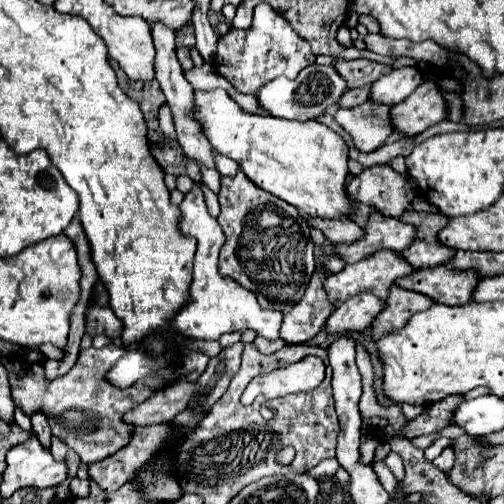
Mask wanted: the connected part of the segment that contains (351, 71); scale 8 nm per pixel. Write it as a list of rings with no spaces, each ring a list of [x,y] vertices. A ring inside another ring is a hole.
[[[336,60],[334,68],[348,82],[348,88],[366,86],[372,80],[376,80],[382,74],[388,74],[392,70],[392,66],[384,66],[384,64],[370,62],[370,60],[342,60],[342,62]]]

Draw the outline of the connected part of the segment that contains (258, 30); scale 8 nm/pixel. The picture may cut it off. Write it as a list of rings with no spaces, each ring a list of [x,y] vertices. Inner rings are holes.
[[[260,2],[254,8],[254,22],[250,30],[236,30],[232,28],[228,34],[220,36],[218,52],[214,56],[212,66],[226,78],[238,92],[254,94],[256,88],[272,82],[278,76],[296,78],[302,68],[314,62],[314,54],[308,48],[306,40],[300,40],[292,26],[284,16],[280,16],[270,4]]]

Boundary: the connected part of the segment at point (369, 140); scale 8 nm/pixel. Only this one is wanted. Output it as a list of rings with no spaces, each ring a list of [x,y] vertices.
[[[368,100],[354,108],[340,108],[334,114],[334,120],[352,136],[360,152],[372,152],[380,148],[394,132],[388,116],[390,110],[392,106],[372,104],[372,100]]]

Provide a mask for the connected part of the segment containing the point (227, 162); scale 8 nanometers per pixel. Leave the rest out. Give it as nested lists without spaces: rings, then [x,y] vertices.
[[[213,150],[213,156],[215,160],[216,169],[219,171],[221,176],[234,176],[238,172],[238,164],[236,161],[221,155],[217,151]]]

